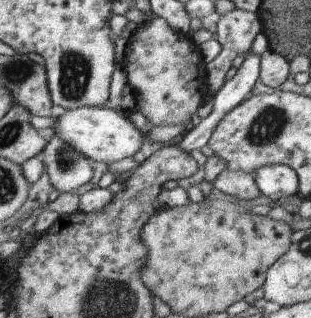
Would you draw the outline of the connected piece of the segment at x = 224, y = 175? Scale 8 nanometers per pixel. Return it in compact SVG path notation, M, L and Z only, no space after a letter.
M225 169L219 174L214 186L221 192L230 194L246 204L248 200L255 200L261 196L261 191L255 182L254 175L245 172L228 171Z

